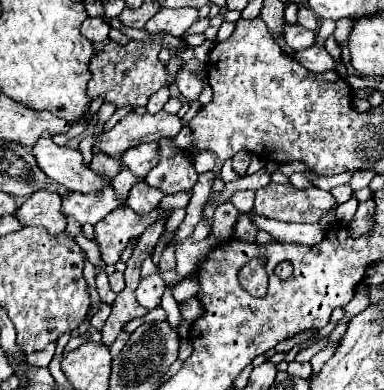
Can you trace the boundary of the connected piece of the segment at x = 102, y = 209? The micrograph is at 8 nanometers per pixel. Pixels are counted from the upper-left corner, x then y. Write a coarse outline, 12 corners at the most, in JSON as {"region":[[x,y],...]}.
{"region":[[110,184],[102,196],[64,196],[62,212],[80,224],[98,224],[122,206]]}

